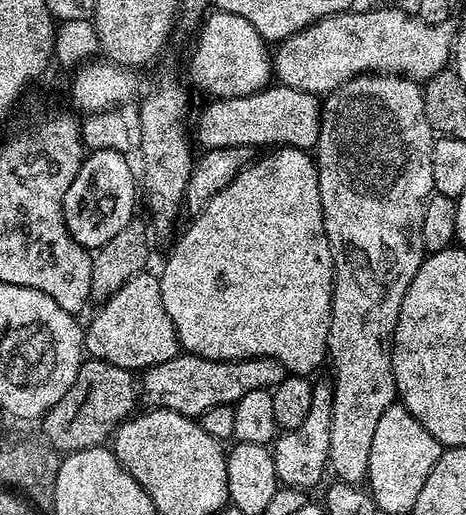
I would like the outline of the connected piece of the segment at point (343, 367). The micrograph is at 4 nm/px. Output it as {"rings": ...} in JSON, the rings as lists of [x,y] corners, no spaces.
{"rings":[[[354,75],[321,103],[319,140],[313,148],[313,158],[319,170],[325,233],[335,258],[335,288],[331,294],[331,324],[327,338],[329,363],[335,366],[335,392],[327,461],[340,483],[359,485],[366,480],[373,429],[377,429],[381,413],[397,399],[391,340],[409,281],[417,277],[417,269],[421,269],[425,258],[421,221],[425,221],[427,198],[435,191],[433,145],[436,138],[425,117],[423,88],[405,75]]]}

